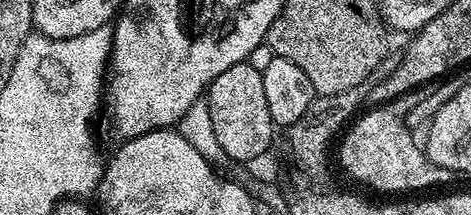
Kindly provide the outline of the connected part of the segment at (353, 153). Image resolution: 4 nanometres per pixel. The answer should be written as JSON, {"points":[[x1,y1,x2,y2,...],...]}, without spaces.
{"points":[[414,91,395,101,378,104,370,113,362,112,348,126,347,132,340,138,341,165,355,180,381,193,413,193,416,189,449,185,455,181,450,169,436,165,405,125,405,116,421,98,422,94]]}

